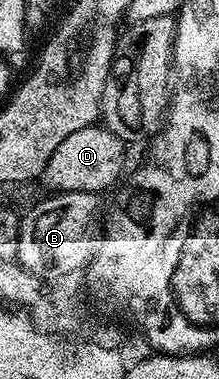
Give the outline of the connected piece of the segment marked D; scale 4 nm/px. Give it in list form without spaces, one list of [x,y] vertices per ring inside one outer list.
[[[94,125],[75,131],[54,151],[46,165],[41,178],[55,193],[92,195],[95,191],[103,191],[111,186],[123,169],[122,141],[102,126]]]

